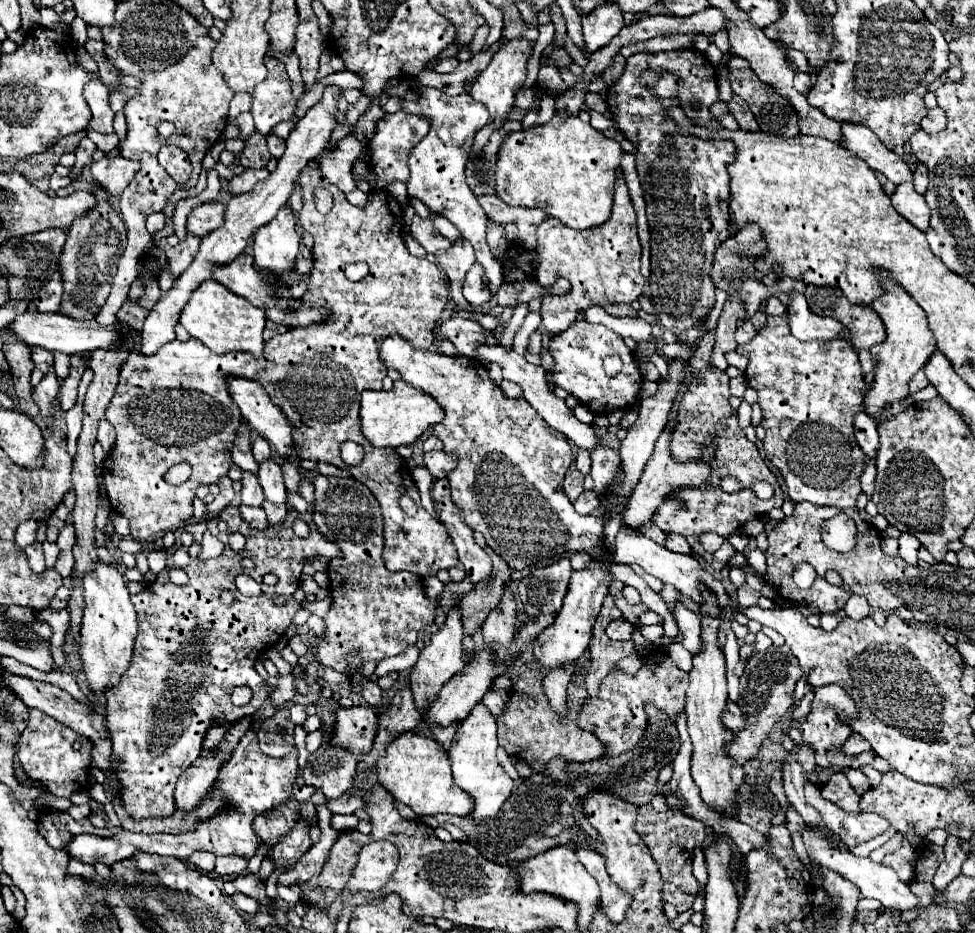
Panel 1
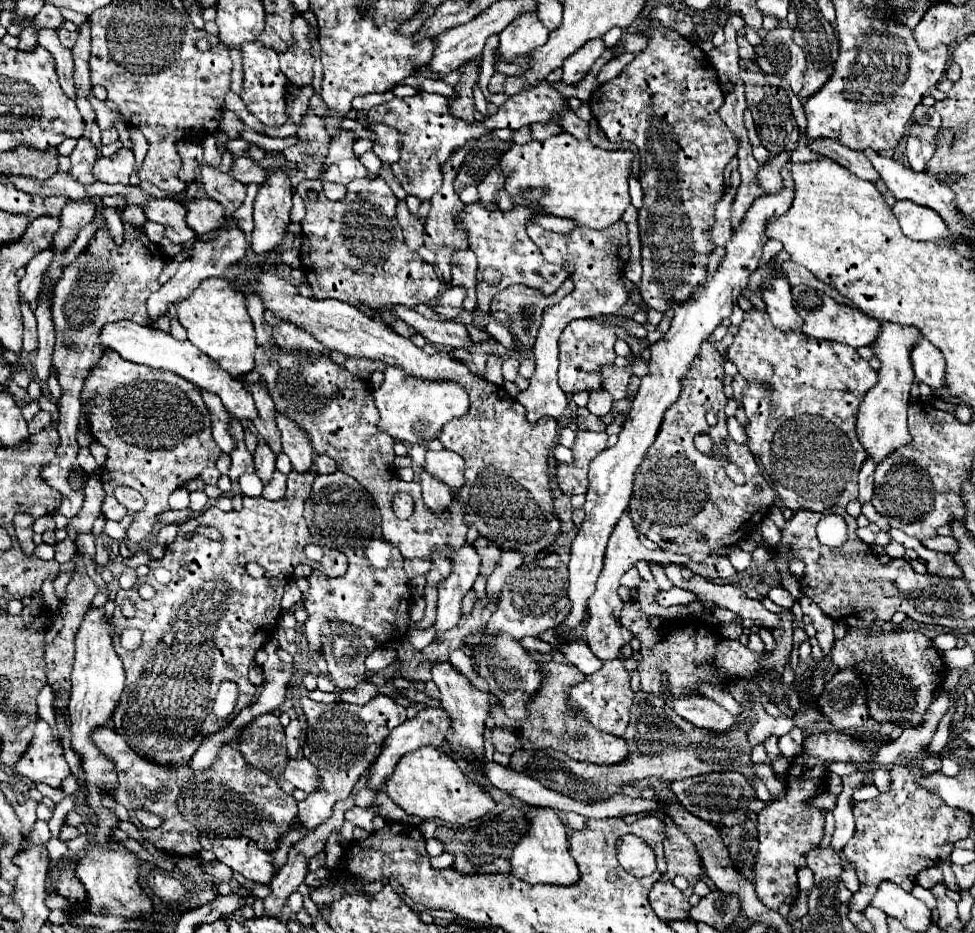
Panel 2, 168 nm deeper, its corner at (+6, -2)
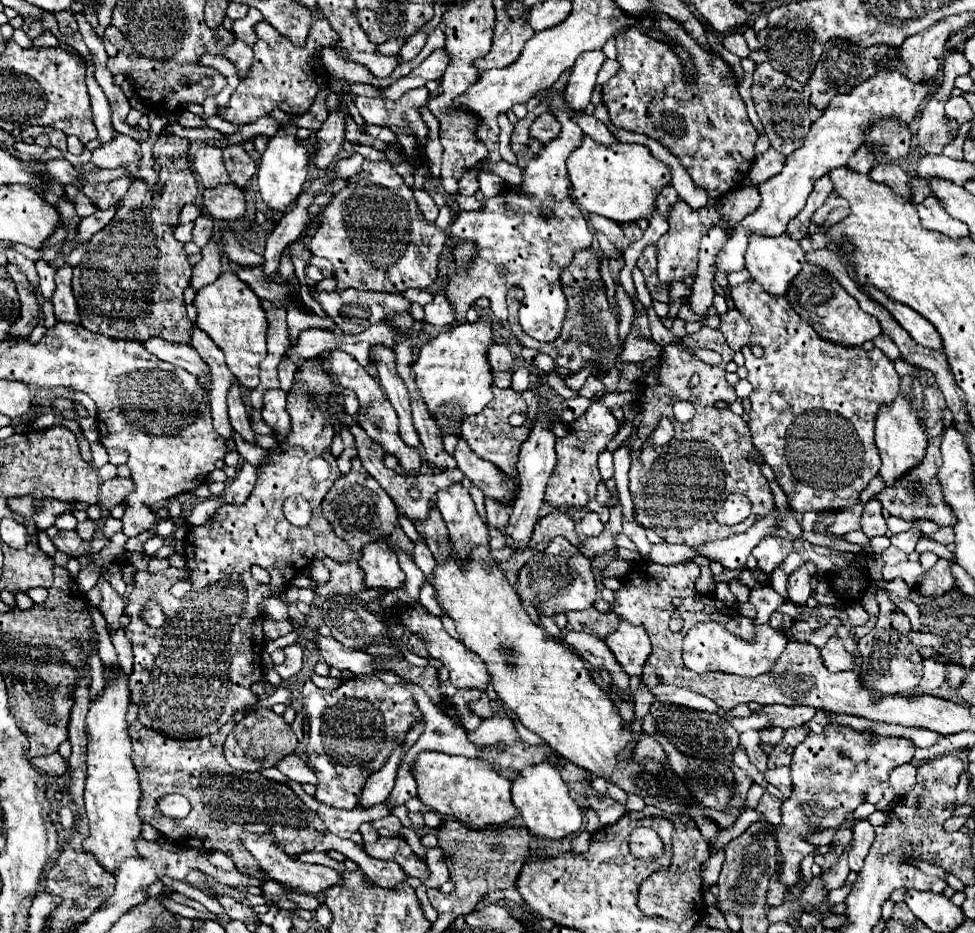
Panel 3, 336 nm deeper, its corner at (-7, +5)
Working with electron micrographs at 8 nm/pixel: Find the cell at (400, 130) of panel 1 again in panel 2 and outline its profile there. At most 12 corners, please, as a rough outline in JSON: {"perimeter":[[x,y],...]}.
{"perimeter":[[373,126],[373,152],[383,164],[399,160],[399,134]]}

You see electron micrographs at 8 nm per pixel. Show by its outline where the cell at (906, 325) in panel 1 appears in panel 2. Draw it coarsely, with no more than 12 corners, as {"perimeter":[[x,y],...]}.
{"perimeter":[[883,322],[857,438],[879,464],[911,444],[913,326]]}

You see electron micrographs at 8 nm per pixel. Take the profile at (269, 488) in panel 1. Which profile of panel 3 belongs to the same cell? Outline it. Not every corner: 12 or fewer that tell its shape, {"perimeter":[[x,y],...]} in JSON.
{"perimeter":[[264,393],[262,417],[274,437],[292,431],[286,393]]}

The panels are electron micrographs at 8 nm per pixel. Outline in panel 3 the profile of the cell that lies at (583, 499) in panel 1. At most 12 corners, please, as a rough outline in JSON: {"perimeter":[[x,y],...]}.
{"perimeter":[[586,511],[580,521],[582,535],[598,537],[604,529],[600,515]]}

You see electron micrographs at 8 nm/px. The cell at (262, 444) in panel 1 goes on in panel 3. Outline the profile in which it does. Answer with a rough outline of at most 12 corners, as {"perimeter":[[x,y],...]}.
{"perimeter":[[252,411],[252,429],[258,435],[270,435],[260,411]]}

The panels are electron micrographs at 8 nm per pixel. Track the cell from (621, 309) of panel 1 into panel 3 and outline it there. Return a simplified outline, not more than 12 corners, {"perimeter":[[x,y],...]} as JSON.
{"perimeter":[[652,307],[646,309],[652,339],[660,345],[676,341]]}

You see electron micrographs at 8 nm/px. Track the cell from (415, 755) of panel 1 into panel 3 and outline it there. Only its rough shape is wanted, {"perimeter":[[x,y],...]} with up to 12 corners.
{"perimeter":[[422,751],[412,771],[432,811],[482,829],[518,815],[484,761]]}

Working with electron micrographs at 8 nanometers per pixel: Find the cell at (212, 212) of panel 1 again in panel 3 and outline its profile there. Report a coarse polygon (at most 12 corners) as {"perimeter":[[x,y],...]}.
{"perimeter":[[232,183],[204,189],[202,201],[216,221],[236,221],[246,211]]}

